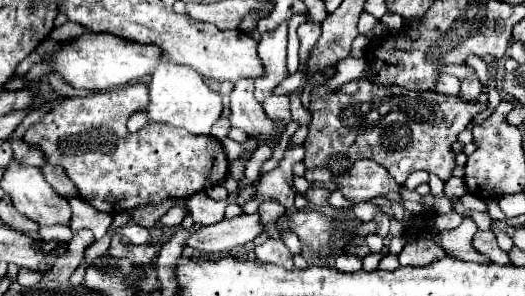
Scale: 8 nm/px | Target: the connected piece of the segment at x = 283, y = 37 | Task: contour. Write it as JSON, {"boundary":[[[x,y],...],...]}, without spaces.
{"boundary":[[[281,23],[277,29],[265,33],[257,47],[263,65],[265,65],[265,77],[255,81],[255,97],[263,103],[271,89],[287,75],[285,67],[285,51],[287,51],[287,23]]]}

